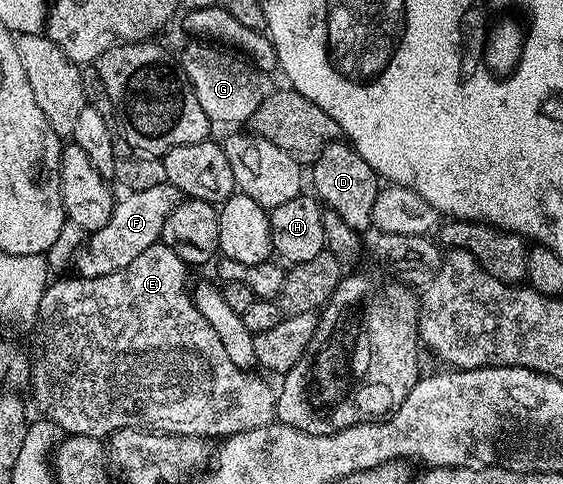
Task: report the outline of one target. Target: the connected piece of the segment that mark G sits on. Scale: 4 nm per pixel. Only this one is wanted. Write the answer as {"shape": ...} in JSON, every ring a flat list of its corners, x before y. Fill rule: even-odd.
{"shape":[[200,40,189,42,190,44,181,54,178,54,178,61,182,72,196,90,196,98,199,99,204,114,207,114,211,123,215,125,238,124,234,126,240,126,247,123,272,90,269,75,259,71,233,51]]}

